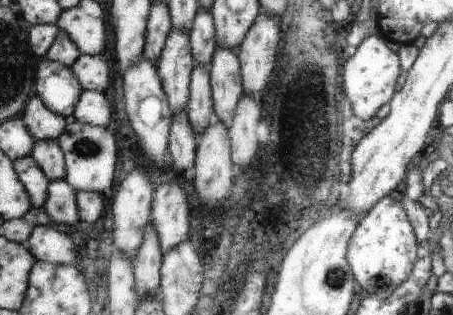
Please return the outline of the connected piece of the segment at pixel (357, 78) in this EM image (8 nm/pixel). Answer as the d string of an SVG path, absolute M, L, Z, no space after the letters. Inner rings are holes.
M369 36L365 41L361 41L355 54L344 65L345 99L349 99L353 113L363 121L375 117L375 113L392 100L397 80L400 79L399 57L379 36Z

